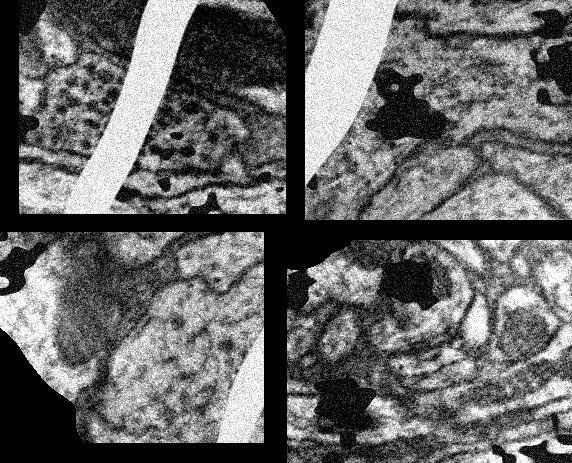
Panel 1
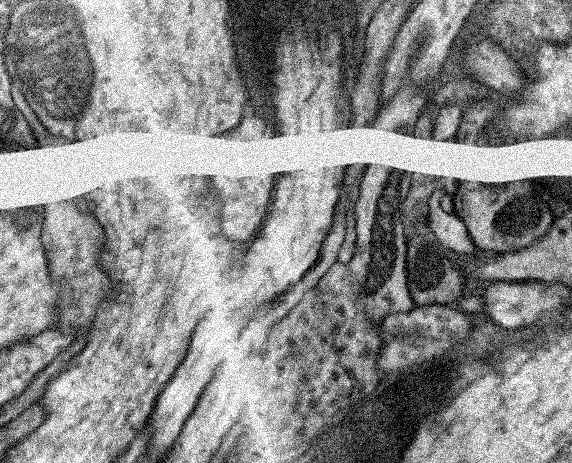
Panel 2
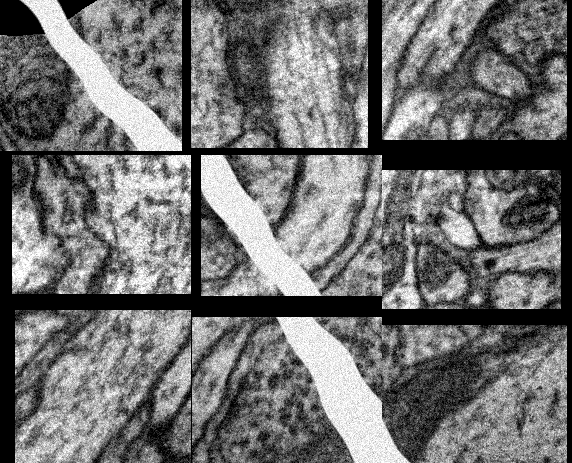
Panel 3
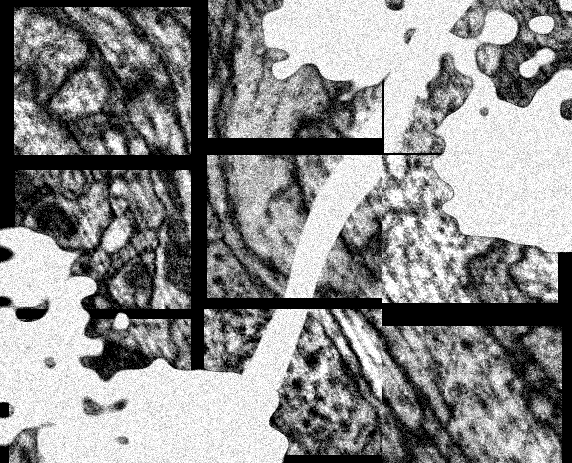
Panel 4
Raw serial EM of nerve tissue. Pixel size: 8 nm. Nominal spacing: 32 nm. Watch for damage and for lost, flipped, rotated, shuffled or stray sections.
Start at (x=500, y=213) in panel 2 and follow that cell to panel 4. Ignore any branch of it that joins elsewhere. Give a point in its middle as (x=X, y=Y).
(x=80, y=222)

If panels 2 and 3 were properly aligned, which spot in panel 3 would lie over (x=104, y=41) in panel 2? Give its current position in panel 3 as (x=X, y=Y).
(x=98, y=36)

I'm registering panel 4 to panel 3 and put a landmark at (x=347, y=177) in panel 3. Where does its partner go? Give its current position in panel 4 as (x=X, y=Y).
(x=244, y=180)

